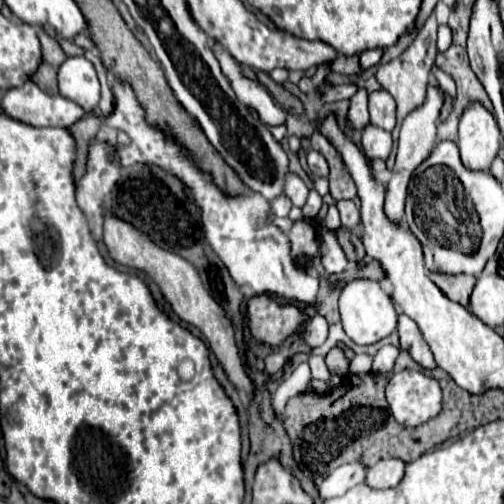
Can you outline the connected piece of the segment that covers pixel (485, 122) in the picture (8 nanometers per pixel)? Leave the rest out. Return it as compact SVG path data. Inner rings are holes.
M480 102L466 108L460 118L458 148L468 170L490 170L492 160L498 156L500 130L494 116Z

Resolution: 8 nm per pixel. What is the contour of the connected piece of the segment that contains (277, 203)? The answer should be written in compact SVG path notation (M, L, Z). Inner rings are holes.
M280 194L280 198L274 198L270 204L272 204L272 214L274 216L288 216L288 212L292 208L292 202L284 194Z

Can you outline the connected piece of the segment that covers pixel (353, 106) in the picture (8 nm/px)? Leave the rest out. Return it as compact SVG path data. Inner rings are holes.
M358 90L350 98L350 108L348 108L346 124L352 130L362 130L368 124L368 92L366 90Z

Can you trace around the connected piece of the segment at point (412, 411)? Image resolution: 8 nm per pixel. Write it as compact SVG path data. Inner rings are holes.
M418 370L402 372L396 372L386 386L393 417L405 427L417 427L436 418L442 410L440 384Z

